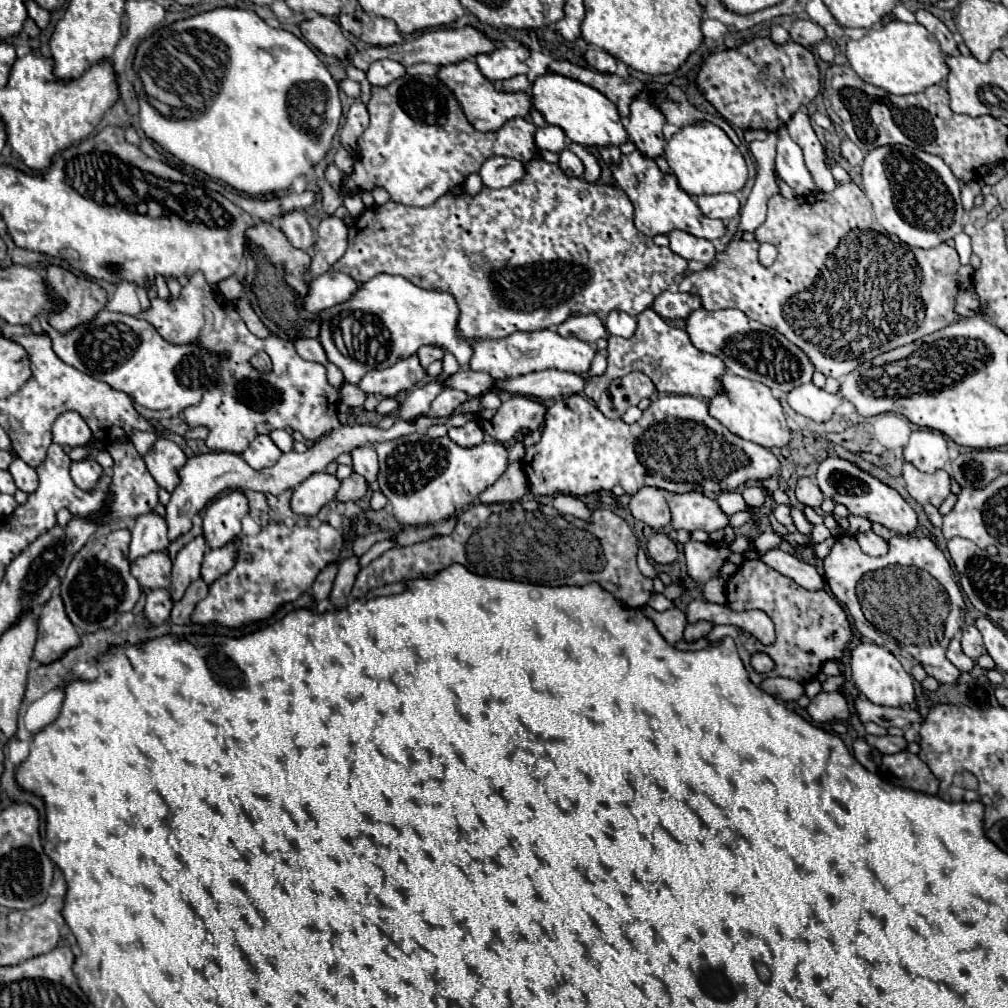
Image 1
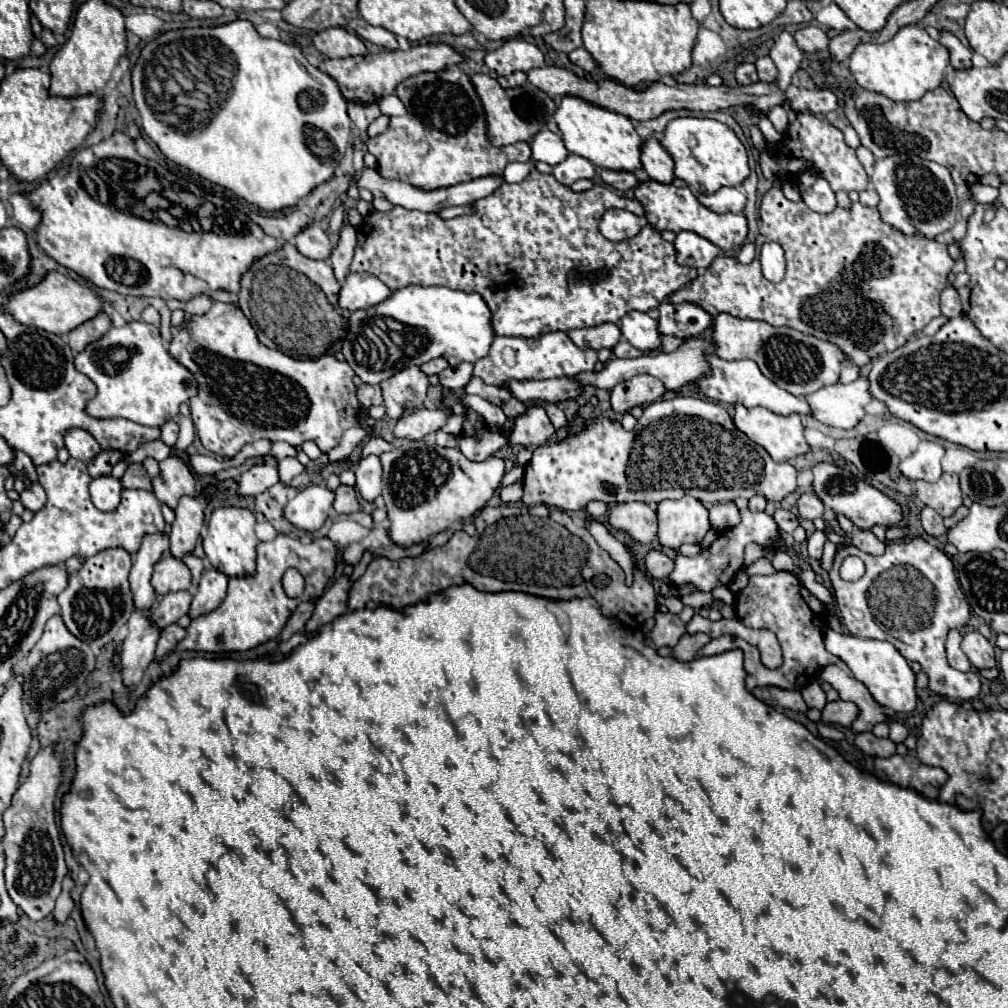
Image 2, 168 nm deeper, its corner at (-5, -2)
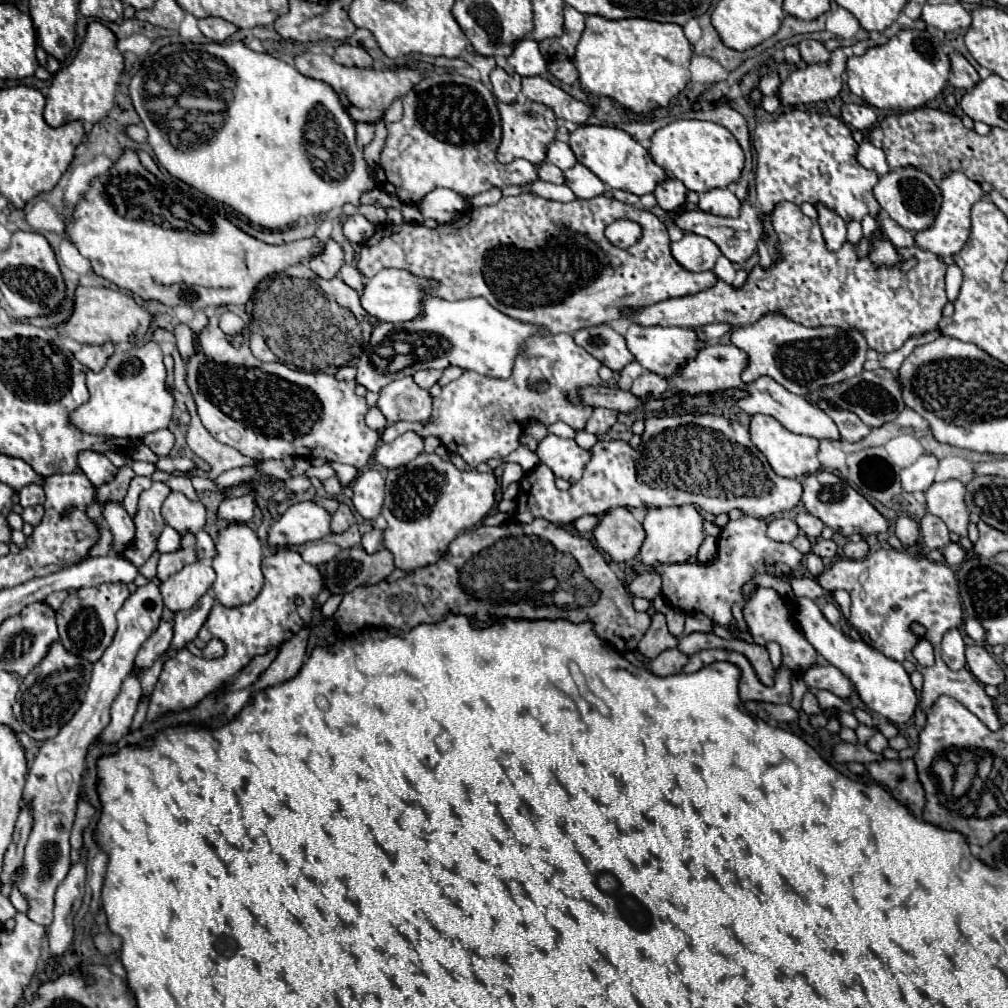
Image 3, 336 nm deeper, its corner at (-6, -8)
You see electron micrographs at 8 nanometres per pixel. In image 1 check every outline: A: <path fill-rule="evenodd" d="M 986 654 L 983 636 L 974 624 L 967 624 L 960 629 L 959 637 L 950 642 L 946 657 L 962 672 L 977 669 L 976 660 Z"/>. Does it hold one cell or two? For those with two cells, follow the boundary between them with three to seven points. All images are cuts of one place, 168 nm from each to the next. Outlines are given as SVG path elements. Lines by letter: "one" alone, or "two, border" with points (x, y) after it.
A: two, border (959, 637), (962, 650), (975, 660)

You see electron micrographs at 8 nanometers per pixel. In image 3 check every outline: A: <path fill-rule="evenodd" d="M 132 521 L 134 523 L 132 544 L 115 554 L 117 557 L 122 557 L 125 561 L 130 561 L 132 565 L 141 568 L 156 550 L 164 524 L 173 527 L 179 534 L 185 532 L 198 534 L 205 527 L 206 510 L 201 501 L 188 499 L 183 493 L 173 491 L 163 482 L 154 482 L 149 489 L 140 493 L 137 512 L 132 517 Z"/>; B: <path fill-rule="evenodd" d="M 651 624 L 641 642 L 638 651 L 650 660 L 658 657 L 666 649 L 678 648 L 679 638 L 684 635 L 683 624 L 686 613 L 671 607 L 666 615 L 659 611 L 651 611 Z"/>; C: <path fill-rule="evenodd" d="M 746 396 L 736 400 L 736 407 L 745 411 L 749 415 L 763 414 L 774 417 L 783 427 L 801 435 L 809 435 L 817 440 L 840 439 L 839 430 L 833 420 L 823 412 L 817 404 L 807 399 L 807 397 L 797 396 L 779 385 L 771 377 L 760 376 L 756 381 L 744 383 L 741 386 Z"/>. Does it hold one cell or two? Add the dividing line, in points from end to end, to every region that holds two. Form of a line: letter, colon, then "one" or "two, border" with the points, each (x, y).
A: two, border (172, 490), (160, 506), (160, 515), (164, 523)
B: two, border (666, 615), (665, 622), (668, 630), (678, 638)
C: one

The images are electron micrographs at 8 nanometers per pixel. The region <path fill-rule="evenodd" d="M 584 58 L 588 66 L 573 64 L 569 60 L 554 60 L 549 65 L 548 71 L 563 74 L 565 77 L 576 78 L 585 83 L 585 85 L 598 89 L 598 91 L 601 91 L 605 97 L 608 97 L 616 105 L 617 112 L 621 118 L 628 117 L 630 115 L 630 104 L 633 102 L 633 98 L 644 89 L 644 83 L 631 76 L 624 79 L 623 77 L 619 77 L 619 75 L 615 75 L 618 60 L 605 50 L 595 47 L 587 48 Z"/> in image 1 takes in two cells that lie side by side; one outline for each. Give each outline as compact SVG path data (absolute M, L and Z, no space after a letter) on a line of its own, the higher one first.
M595 47L587 48L584 58L590 68L601 73L615 74L615 71L617 71L618 60L605 50Z
M554 60L552 62L548 71L576 78L585 85L598 89L616 105L621 118L630 115L630 104L633 102L633 98L644 89L644 83L631 76L624 79L619 75L601 73L589 66L573 64L569 60Z

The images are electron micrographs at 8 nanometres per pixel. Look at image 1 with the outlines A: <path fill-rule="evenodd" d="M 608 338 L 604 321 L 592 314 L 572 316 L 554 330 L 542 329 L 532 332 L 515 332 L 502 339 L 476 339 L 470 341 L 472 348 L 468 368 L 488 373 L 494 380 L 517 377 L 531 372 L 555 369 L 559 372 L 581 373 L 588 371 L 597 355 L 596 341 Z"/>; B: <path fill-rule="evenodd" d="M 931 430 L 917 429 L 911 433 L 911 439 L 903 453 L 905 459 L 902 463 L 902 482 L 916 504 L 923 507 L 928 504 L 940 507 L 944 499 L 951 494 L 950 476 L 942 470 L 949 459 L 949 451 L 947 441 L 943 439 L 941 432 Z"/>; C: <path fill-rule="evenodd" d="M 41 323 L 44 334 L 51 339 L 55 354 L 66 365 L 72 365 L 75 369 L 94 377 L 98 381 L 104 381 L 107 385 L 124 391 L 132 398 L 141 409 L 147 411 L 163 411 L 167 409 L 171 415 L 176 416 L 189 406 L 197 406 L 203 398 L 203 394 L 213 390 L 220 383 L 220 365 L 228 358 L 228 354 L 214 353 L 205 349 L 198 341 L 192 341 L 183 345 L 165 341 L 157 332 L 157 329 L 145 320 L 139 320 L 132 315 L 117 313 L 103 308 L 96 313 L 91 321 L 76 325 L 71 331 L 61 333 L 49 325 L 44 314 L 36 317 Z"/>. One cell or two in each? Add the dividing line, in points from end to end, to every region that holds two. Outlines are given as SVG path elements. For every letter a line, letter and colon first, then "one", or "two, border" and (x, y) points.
A: two, border (555, 329), (561, 336), (574, 336), (594, 345)
B: two, border (904, 461), (911, 462), (925, 472), (941, 470)
C: one

